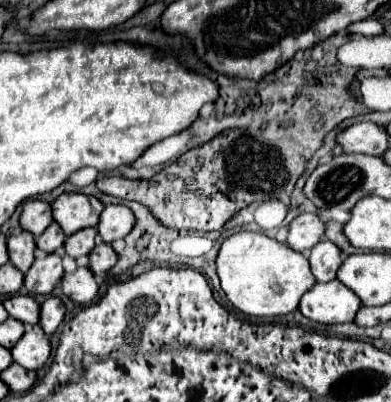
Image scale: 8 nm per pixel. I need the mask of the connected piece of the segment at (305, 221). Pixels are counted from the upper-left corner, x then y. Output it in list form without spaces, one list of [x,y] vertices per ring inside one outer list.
[[[299,214],[289,224],[287,246],[293,248],[295,252],[307,252],[319,242],[323,232],[325,232],[325,224],[319,220],[317,214]]]

